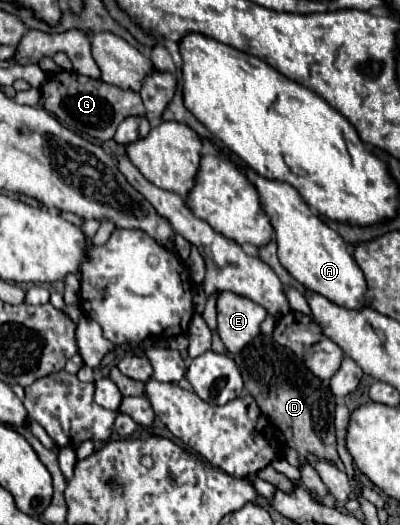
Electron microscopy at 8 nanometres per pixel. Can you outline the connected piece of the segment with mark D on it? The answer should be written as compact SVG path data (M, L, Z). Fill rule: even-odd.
M256 336L252 344L242 350L242 358L244 390L258 402L260 410L272 420L272 424L282 430L288 446L308 462L328 460L344 470L344 464L336 452L336 400L334 394L330 394L330 388L320 378L316 378L292 350L276 344L268 336Z

